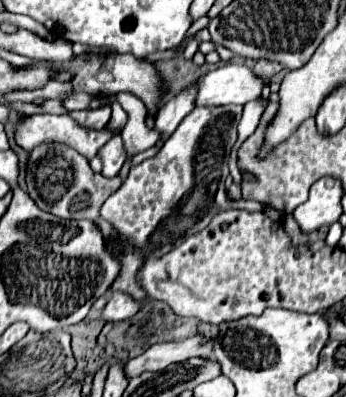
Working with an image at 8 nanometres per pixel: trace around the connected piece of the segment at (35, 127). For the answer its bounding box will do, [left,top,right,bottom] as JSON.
[16,115,112,159]

